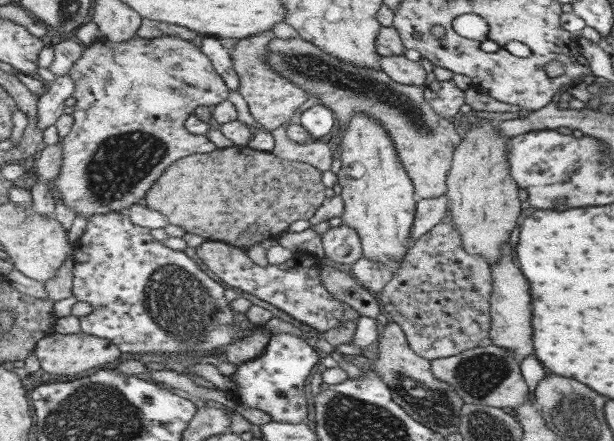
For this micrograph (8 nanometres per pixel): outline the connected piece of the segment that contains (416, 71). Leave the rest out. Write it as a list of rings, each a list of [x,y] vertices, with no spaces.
[[[404,55],[382,57],[380,66],[394,81],[402,85],[424,86],[426,69],[418,61],[411,61]]]

